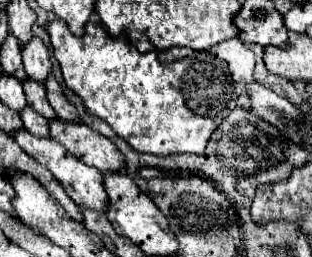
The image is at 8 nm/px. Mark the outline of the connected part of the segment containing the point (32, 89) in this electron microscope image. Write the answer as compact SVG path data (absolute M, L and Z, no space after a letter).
M26 78L22 86L24 86L24 94L26 94L26 100L28 100L28 106L30 106L30 108L34 108L38 114L42 114L42 116L48 118L48 120L56 118L54 110L48 106L46 92L44 92L44 86L42 86L42 84L38 84L38 82L32 80L32 78Z

